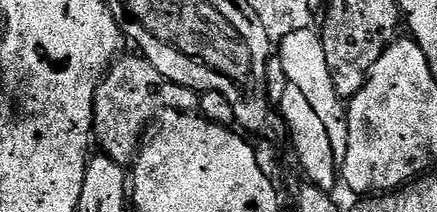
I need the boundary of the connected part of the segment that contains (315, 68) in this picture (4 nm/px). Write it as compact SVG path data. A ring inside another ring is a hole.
M312 28L291 30L279 41L278 46L280 46L280 64L287 77L287 83L296 85L298 90L301 90L302 94L309 99L310 106L317 111L318 118L325 124L336 162L342 164L349 146L347 107L343 99L338 96L337 88L330 75L323 37Z

